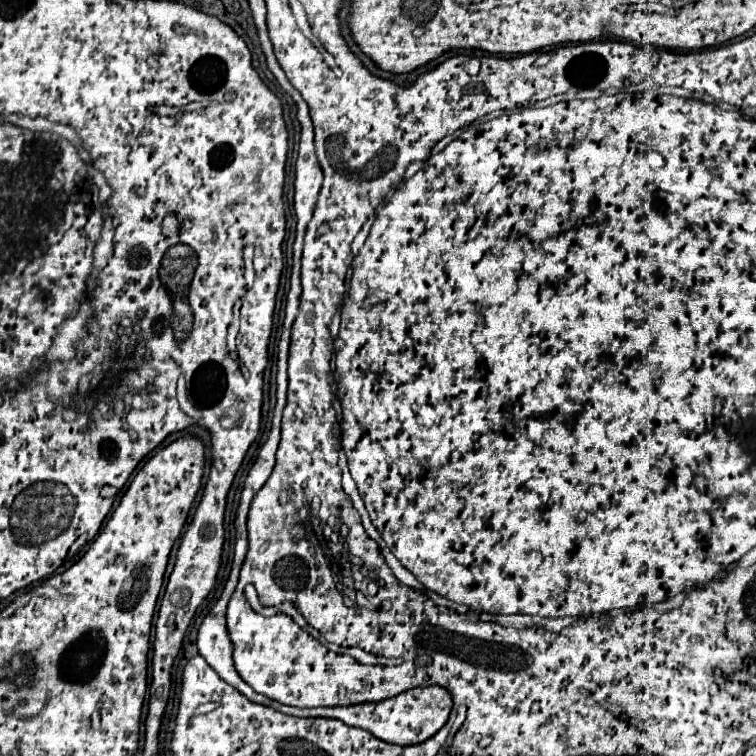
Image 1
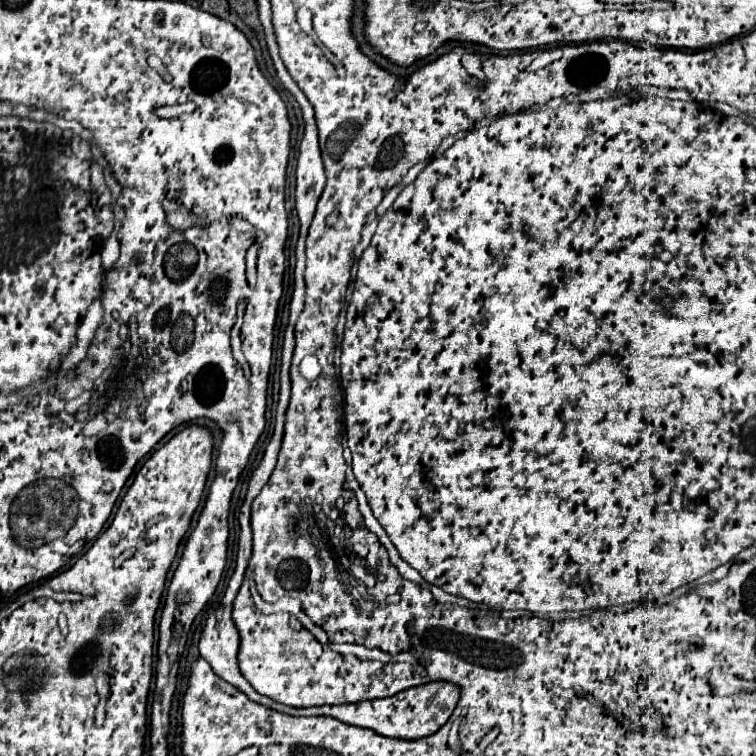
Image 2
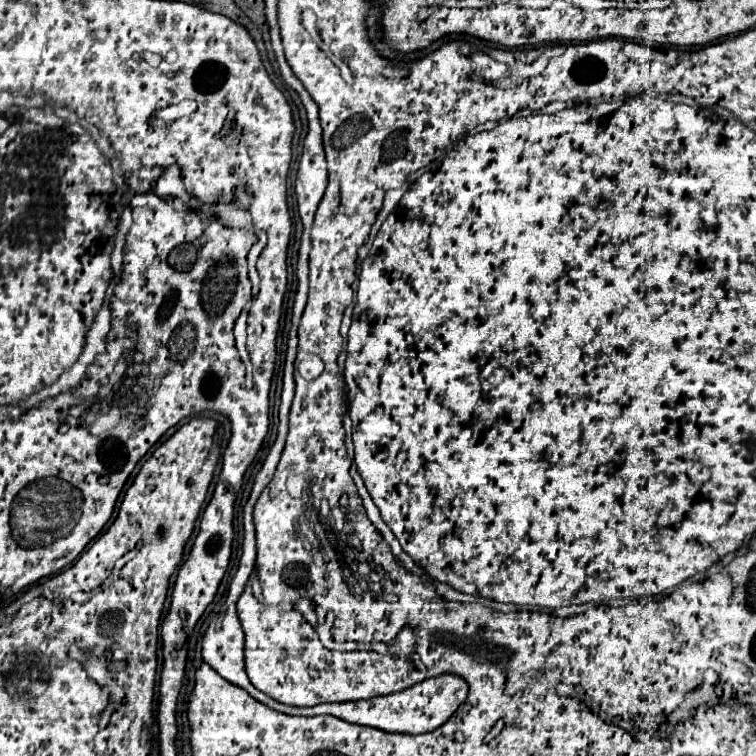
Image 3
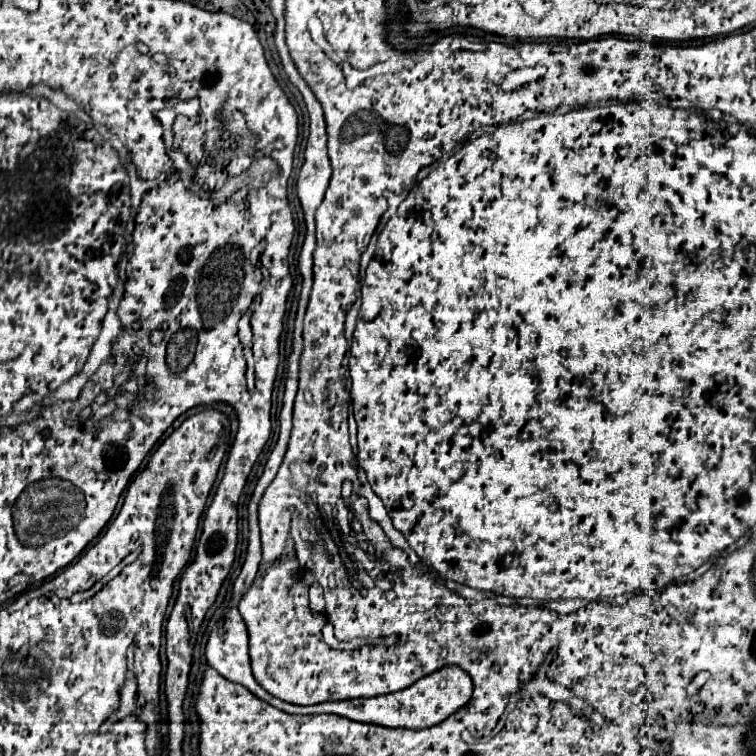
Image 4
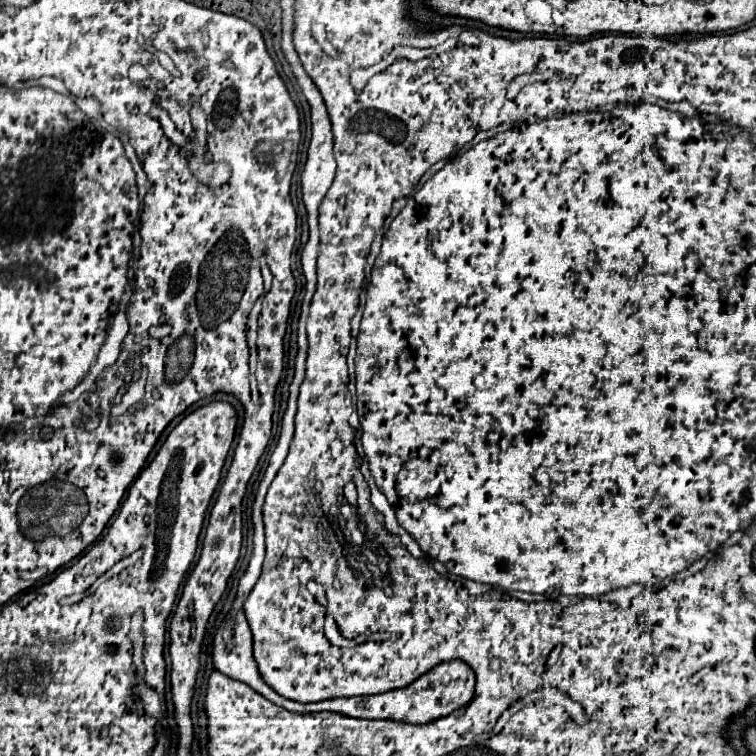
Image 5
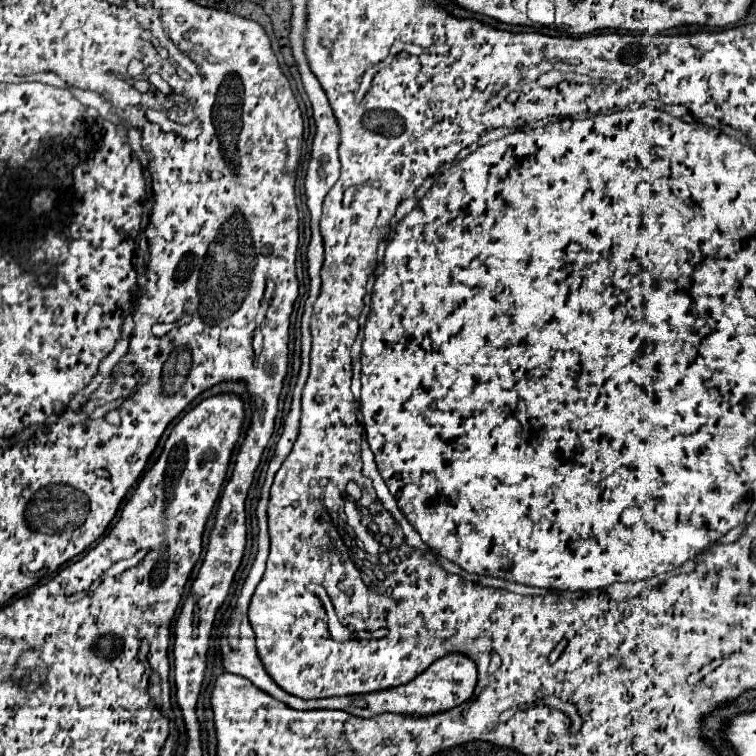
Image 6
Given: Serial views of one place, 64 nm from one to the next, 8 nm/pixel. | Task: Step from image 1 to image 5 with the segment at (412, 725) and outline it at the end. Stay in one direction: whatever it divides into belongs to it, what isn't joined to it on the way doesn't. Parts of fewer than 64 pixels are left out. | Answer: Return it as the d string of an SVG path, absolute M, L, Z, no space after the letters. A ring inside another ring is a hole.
M450 660L450 662L442 662L438 666L434 666L430 672L426 672L424 676L420 676L418 680L414 680L412 684L408 684L406 688L398 688L398 690L390 690L384 694L374 694L374 696L358 696L358 698L330 698L324 702L310 702L310 704L302 704L302 708L298 708L300 714L306 712L338 712L344 716L354 716L354 718L392 718L392 720L400 720L400 722L418 722L418 724L426 724L432 722L440 716L448 716L450 712L454 712L456 708L468 704L474 696L474 670L468 668L466 662L462 660Z

